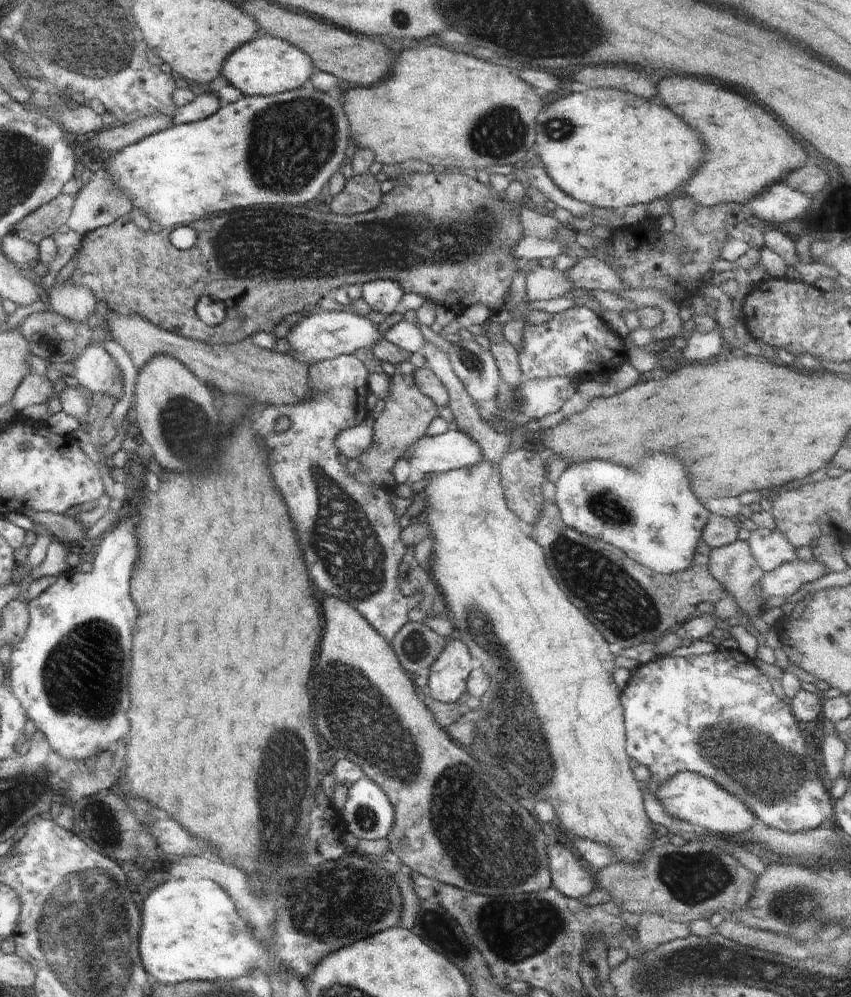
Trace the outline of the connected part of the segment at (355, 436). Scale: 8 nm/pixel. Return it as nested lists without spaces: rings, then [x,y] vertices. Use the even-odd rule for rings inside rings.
[[[370,417],[363,424],[340,432],[336,438],[338,452],[349,459],[358,459],[365,451],[368,451],[373,440],[373,422],[374,418]]]

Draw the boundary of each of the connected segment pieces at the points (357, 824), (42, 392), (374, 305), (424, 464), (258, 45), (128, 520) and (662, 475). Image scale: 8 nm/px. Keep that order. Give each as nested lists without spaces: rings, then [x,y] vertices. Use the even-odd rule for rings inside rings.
[[[365,776],[348,789],[340,811],[343,829],[358,841],[387,838],[395,822],[395,809],[388,796]]]
[[[28,373],[14,392],[12,406],[16,408],[17,412],[20,412],[26,406],[48,403],[57,396],[52,384],[53,382],[48,378]]]
[[[380,279],[363,283],[361,298],[366,301],[372,310],[380,312],[380,314],[390,315],[397,311],[403,293],[398,282]]]
[[[451,427],[450,431],[440,436],[424,436],[413,443],[401,457],[407,458],[411,469],[416,469],[422,474],[434,475],[436,472],[447,472],[453,469],[477,465],[484,458],[479,445],[468,434]]]
[[[262,34],[232,52],[224,62],[221,74],[244,95],[274,95],[308,85],[313,70],[309,55],[299,47],[286,40]]]
[[[124,516],[118,519],[113,528],[105,533],[104,538],[98,548],[97,556],[93,560],[93,568],[91,572],[84,573],[76,571],[69,567],[62,575],[57,576],[56,582],[46,588],[37,598],[34,598],[27,604],[29,610],[28,630],[24,632],[22,640],[18,644],[11,646],[10,653],[10,687],[14,696],[20,700],[20,704],[24,712],[28,715],[28,720],[32,720],[44,740],[48,741],[48,746],[52,746],[52,750],[68,761],[90,760],[96,758],[98,752],[106,750],[110,744],[114,744],[120,736],[128,734],[128,708],[130,708],[130,654],[132,654],[132,632],[136,626],[136,618],[138,618],[138,608],[134,606],[134,602],[130,600],[130,576],[132,576],[132,568],[134,562],[138,558],[138,546],[136,546],[136,518],[134,516]]]
[[[652,454],[640,458],[638,464],[630,468],[604,460],[572,463],[567,467],[561,471],[554,494],[565,526],[613,545],[638,565],[656,573],[683,572],[692,565],[704,526],[712,514],[705,503],[690,492],[686,466],[680,460]],[[630,472],[642,472],[642,476],[628,480]]]

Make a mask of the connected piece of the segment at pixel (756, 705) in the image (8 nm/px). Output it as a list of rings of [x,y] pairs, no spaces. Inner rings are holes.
[[[717,649],[711,654],[701,656],[676,657],[675,655],[657,656],[647,664],[639,664],[631,671],[630,680],[624,692],[620,692],[620,702],[622,702],[624,727],[625,727],[625,752],[630,761],[636,765],[644,765],[650,771],[651,780],[658,783],[659,787],[670,781],[676,774],[685,771],[693,771],[704,777],[714,780],[720,787],[730,791],[743,800],[754,812],[754,815],[766,827],[787,831],[788,833],[798,833],[799,831],[813,831],[824,825],[826,814],[832,812],[832,802],[828,800],[830,792],[824,788],[822,778],[818,776],[818,768],[822,770],[818,753],[811,750],[811,742],[806,734],[802,734],[798,729],[798,721],[792,715],[788,700],[778,698],[772,689],[769,680],[742,652],[737,649]]]

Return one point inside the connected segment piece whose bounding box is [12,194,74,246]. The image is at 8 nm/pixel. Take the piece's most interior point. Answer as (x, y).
(45, 221)

